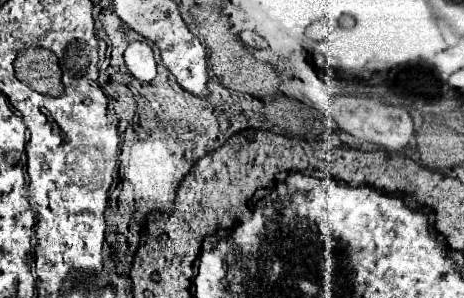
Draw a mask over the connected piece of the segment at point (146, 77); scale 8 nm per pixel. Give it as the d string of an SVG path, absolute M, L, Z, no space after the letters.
M130 43L124 51L124 61L138 81L152 81L156 77L156 61L148 43Z

